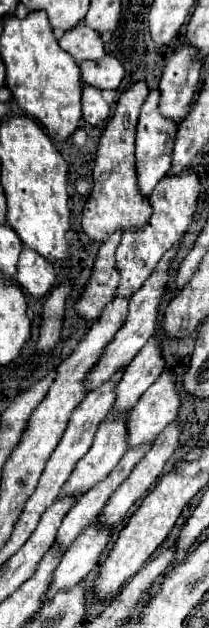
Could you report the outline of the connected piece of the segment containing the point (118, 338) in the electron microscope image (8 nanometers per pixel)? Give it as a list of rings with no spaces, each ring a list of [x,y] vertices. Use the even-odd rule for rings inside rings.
[[[177,242],[165,256],[163,260],[157,264],[157,268],[153,270],[153,274],[145,280],[145,284],[131,296],[129,300],[129,312],[127,312],[127,320],[123,322],[121,330],[115,334],[115,338],[103,348],[103,354],[99,356],[99,362],[95,362],[93,372],[87,376],[87,392],[97,390],[97,386],[101,386],[103,382],[107,382],[113,374],[117,374],[119,370],[123,370],[131,358],[135,358],[135,354],[147,344],[147,340],[155,334],[155,322],[157,322],[157,308],[161,298],[165,296],[165,284],[167,284],[167,276],[169,276],[169,268],[171,268],[171,258],[177,254],[181,242]]]

